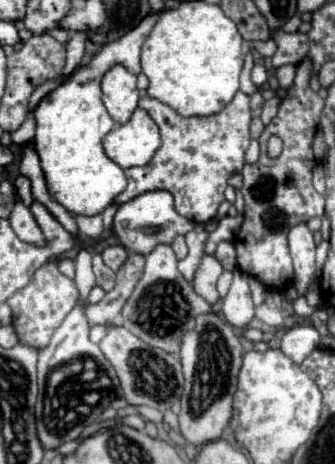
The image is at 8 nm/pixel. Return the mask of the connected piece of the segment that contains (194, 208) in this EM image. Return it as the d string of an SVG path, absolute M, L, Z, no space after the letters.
M239 91L225 109L209 117L181 117L175 109L163 105L153 97L139 99L139 107L149 111L151 119L159 125L161 147L147 165L125 169L129 185L115 199L115 203L127 203L141 193L165 189L175 197L175 211L179 215L187 217L193 223L211 221L217 215L219 205L225 201L223 193L227 179L245 163L243 157L251 141L249 97Z

